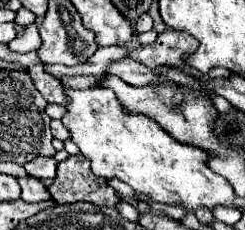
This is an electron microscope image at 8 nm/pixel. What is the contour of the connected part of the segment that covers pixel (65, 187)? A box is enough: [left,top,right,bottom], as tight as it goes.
[49,153,121,207]

